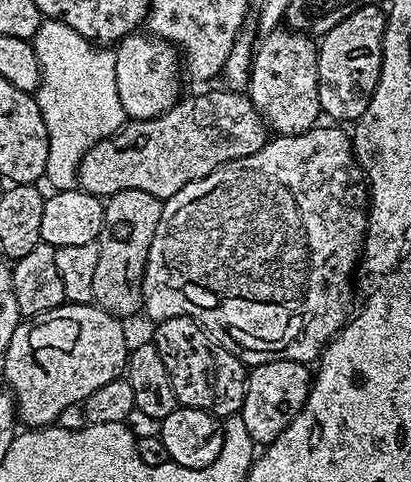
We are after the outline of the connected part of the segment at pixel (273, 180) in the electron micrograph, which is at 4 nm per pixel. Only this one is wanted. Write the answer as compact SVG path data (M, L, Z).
M317 124L311 130L306 130L303 134L284 134L282 136L272 137L261 149L253 152L253 156L245 156L241 160L233 160L227 162L221 168L217 168L213 172L209 172L209 176L205 176L201 180L193 180L193 184L185 184L185 188L181 188L181 192L174 194L172 198L163 202L163 211L161 212L161 220L157 224L157 232L153 236L153 240L149 244L149 256L145 264L145 272L143 273L143 309L144 315L148 314L152 318L152 323L158 324L165 322L169 318L192 318L194 322L199 323L204 330L210 332L216 339L227 340L223 338L231 337L238 347L238 356L248 367L259 366L262 362L272 362L274 358L281 360L293 360L304 364L311 364L322 355L323 350L327 347L328 342L347 325L348 315L343 315L343 302L347 302L351 298L351 286L353 290L353 275L356 273L357 267L361 262L363 253L363 241L367 235L367 215L369 213L369 187L363 170L359 166L359 162L355 159L355 147L353 138L350 133L347 134L346 129L340 128L335 124L327 124L331 126L323 126Z

